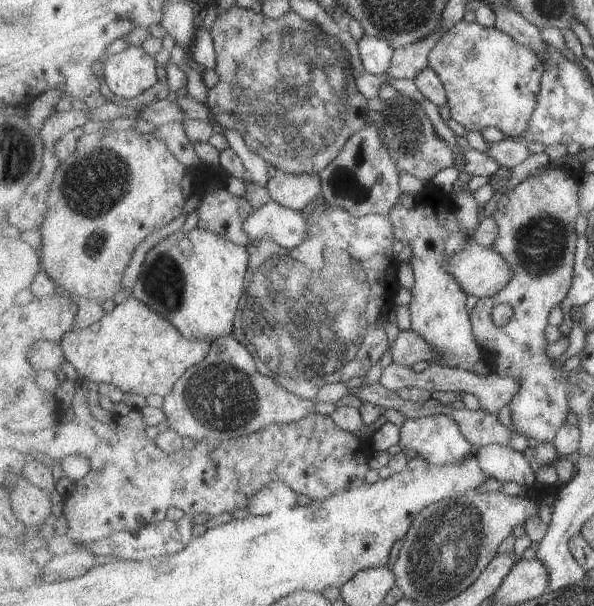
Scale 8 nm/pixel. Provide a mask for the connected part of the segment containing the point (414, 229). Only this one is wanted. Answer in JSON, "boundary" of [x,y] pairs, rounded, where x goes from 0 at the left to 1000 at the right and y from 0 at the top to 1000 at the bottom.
{"boundary":[[[719,304],[709,315],[702,318],[680,318],[673,330],[665,337],[665,342],[657,348],[657,356],[665,370],[665,388],[668,396],[677,398],[680,403],[690,403],[695,409],[695,422],[690,429],[699,449],[700,469],[694,479],[694,497],[690,500],[690,515],[694,518],[694,541],[702,545],[710,554],[715,554],[722,566],[727,566],[739,581],[739,591],[736,592],[741,602],[758,602],[759,606],[785,607],[790,611],[805,611],[806,594],[811,592],[811,574],[805,571],[805,558],[798,554],[798,538],[795,538],[795,521],[791,521],[791,512],[788,512],[788,483],[781,475],[781,470],[774,465],[774,460],[756,444],[759,429],[764,426],[768,417],[779,414],[791,399],[791,389],[781,383],[776,375],[776,366],[773,356],[768,353],[771,350],[771,337],[764,333],[761,320],[736,312],[729,304]]]}

